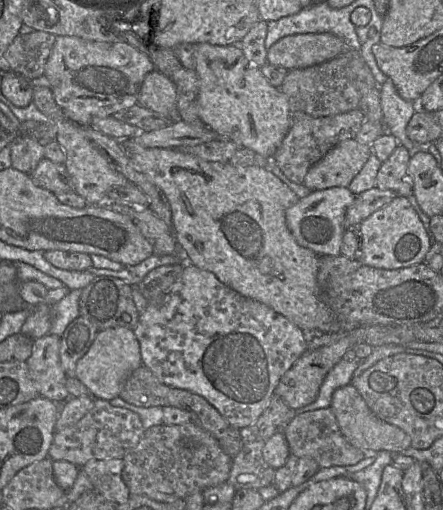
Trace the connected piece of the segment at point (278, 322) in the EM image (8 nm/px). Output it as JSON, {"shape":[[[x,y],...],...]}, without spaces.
{"shape":[[[188,262],[184,263],[180,277],[168,291],[161,295],[160,298],[153,298],[149,301],[146,310],[140,314],[138,323],[133,331],[139,341],[143,365],[148,367],[161,382],[168,386],[189,390],[202,396],[218,410],[230,425],[237,429],[247,429],[260,417],[272,396],[276,394],[276,388],[282,376],[308,350],[308,339],[310,336],[309,333],[267,305],[241,295],[223,284],[212,272]]]}

